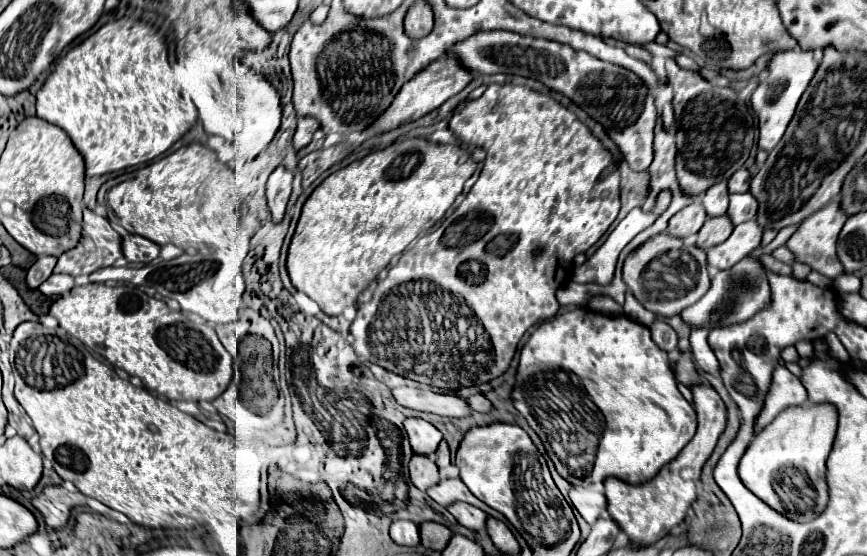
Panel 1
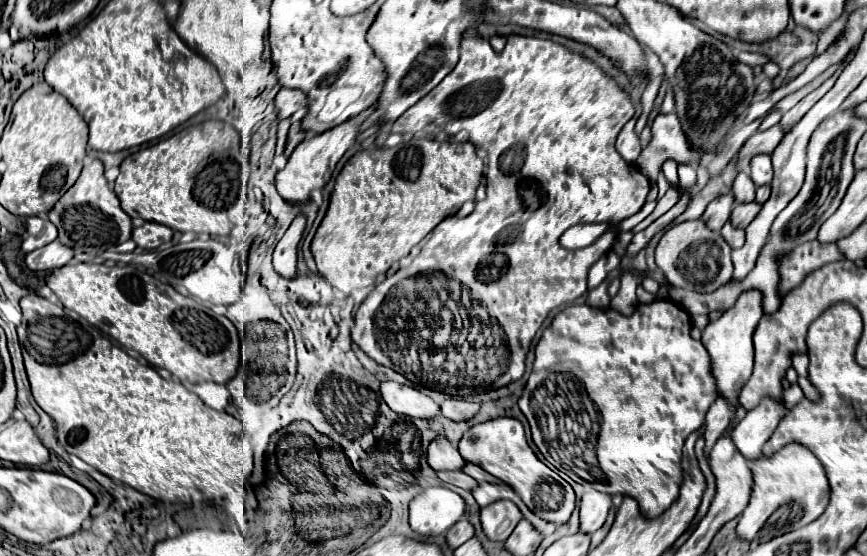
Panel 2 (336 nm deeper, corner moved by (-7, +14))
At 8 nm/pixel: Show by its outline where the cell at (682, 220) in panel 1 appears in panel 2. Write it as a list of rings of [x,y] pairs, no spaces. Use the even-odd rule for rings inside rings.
[[[723,194],[719,198],[715,198],[703,212],[703,222],[707,224],[707,228],[711,230],[721,230],[721,226],[729,220],[731,208],[735,206],[735,200],[731,194]]]

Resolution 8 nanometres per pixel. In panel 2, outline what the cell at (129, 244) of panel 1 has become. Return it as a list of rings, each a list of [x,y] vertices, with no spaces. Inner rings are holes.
[[[143,222],[143,226],[133,230],[133,240],[143,250],[155,250],[159,244],[171,240],[173,230],[157,222]]]

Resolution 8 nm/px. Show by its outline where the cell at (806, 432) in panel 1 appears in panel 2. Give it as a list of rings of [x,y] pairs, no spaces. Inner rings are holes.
[[[787,444],[771,456],[749,460],[753,472],[753,490],[747,508],[737,524],[737,534],[745,540],[769,540],[801,528],[817,520],[829,506],[831,488],[827,482],[825,466],[803,444]]]

